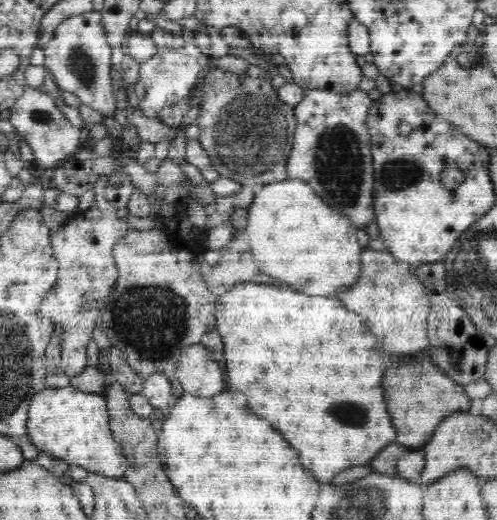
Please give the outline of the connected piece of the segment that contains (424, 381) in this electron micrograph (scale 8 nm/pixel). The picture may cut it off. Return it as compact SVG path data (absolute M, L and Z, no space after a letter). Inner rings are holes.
M411 363L403 367L389 367L383 377L385 403L397 429L397 443L408 449L423 447L431 441L437 425L455 411L470 411L472 401L464 386L453 381L445 372L430 363Z

